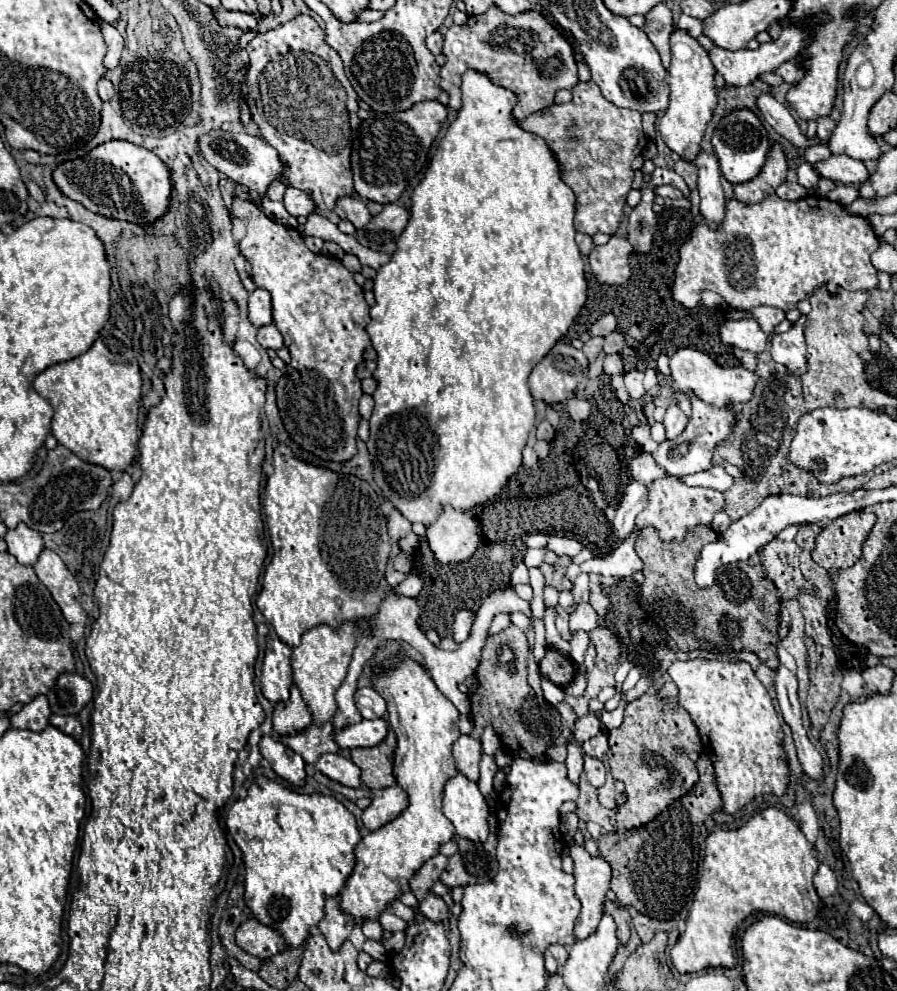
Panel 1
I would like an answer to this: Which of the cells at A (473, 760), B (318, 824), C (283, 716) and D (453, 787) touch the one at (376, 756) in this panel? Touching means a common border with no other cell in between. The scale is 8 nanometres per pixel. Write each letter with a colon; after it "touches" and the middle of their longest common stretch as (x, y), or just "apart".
A: apart
B: apart
C: apart
D: apart

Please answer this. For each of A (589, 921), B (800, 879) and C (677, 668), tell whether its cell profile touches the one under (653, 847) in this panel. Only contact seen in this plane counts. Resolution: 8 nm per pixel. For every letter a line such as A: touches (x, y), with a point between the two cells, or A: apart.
A: touches (609, 867)
B: touches (696, 881)
C: touches (715, 777)

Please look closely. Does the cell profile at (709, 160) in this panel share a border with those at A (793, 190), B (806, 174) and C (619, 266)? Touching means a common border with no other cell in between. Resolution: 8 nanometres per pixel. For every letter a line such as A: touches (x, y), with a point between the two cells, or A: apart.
A: apart
B: apart
C: apart

